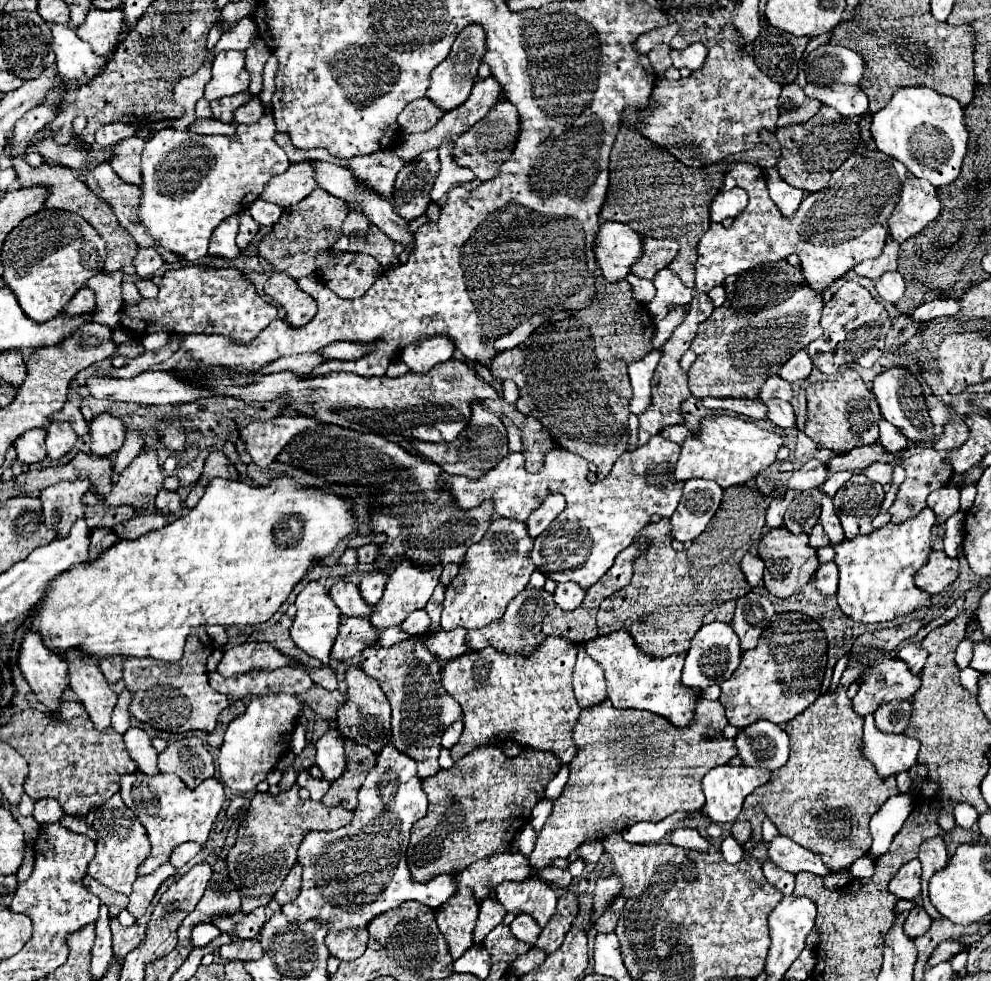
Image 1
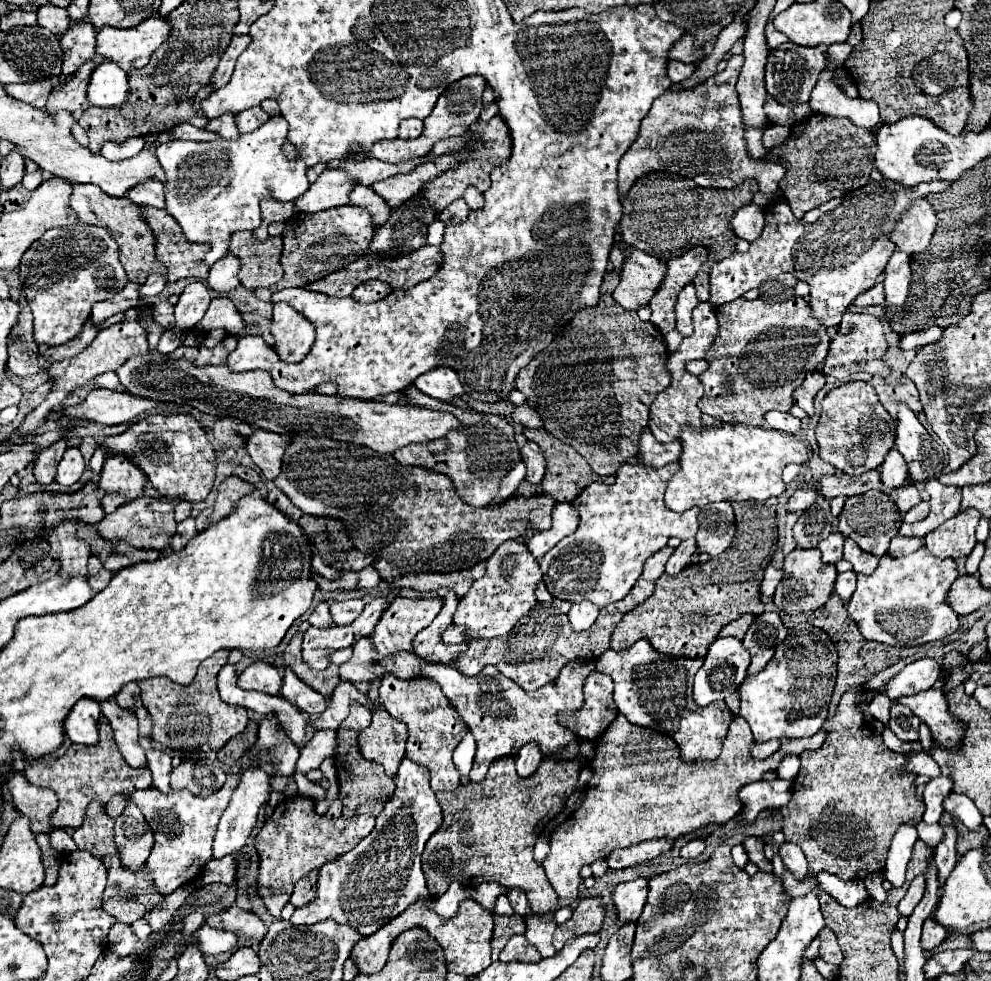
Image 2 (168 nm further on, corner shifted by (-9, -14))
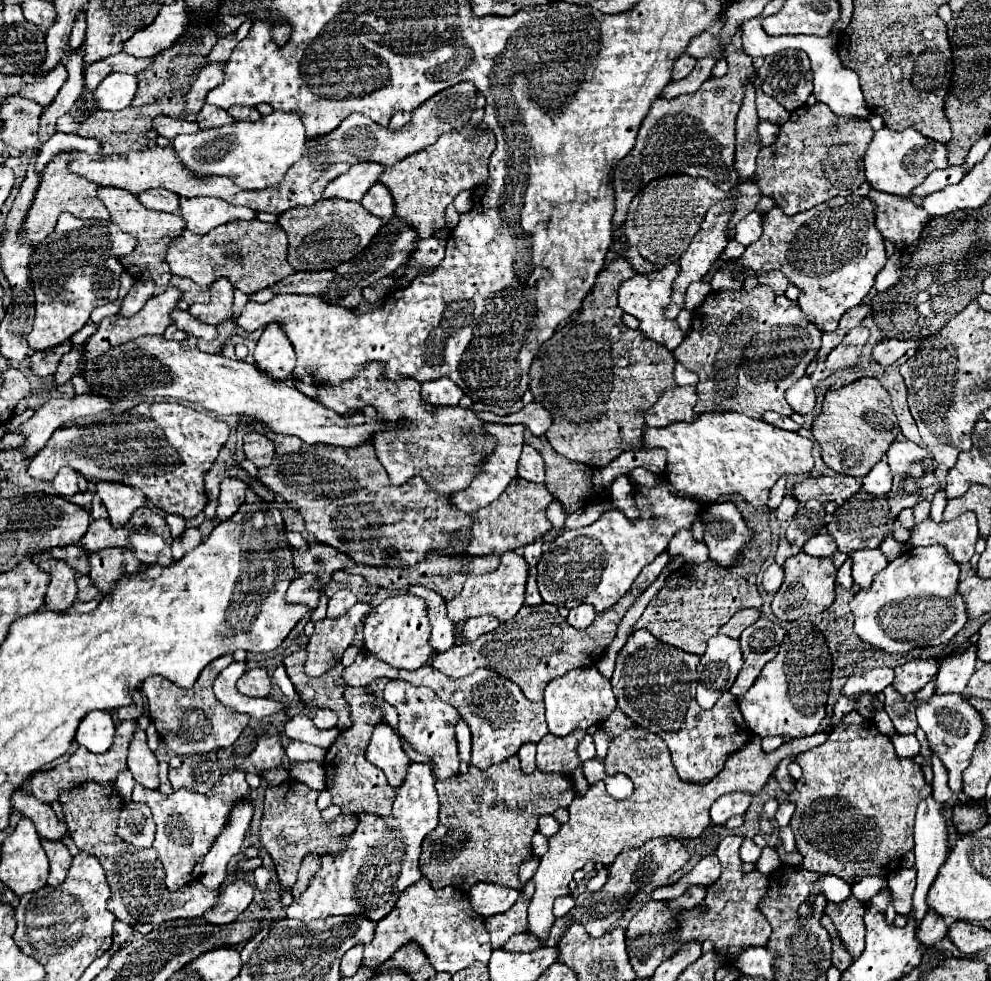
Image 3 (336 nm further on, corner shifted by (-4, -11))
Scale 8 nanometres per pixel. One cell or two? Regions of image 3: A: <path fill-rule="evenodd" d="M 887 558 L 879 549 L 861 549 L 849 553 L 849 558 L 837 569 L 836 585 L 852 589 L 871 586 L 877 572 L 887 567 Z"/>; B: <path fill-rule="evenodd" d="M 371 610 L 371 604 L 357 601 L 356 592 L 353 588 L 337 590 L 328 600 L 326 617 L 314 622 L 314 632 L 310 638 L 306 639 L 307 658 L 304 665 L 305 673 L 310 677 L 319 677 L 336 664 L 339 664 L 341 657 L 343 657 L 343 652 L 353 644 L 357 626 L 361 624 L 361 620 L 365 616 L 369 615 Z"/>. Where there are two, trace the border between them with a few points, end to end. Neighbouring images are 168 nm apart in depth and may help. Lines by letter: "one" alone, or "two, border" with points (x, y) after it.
A: two, border (849, 557), (851, 577), (855, 587)
B: two, border (358, 603), (355, 603), (345, 613), (337, 617), (325, 617)

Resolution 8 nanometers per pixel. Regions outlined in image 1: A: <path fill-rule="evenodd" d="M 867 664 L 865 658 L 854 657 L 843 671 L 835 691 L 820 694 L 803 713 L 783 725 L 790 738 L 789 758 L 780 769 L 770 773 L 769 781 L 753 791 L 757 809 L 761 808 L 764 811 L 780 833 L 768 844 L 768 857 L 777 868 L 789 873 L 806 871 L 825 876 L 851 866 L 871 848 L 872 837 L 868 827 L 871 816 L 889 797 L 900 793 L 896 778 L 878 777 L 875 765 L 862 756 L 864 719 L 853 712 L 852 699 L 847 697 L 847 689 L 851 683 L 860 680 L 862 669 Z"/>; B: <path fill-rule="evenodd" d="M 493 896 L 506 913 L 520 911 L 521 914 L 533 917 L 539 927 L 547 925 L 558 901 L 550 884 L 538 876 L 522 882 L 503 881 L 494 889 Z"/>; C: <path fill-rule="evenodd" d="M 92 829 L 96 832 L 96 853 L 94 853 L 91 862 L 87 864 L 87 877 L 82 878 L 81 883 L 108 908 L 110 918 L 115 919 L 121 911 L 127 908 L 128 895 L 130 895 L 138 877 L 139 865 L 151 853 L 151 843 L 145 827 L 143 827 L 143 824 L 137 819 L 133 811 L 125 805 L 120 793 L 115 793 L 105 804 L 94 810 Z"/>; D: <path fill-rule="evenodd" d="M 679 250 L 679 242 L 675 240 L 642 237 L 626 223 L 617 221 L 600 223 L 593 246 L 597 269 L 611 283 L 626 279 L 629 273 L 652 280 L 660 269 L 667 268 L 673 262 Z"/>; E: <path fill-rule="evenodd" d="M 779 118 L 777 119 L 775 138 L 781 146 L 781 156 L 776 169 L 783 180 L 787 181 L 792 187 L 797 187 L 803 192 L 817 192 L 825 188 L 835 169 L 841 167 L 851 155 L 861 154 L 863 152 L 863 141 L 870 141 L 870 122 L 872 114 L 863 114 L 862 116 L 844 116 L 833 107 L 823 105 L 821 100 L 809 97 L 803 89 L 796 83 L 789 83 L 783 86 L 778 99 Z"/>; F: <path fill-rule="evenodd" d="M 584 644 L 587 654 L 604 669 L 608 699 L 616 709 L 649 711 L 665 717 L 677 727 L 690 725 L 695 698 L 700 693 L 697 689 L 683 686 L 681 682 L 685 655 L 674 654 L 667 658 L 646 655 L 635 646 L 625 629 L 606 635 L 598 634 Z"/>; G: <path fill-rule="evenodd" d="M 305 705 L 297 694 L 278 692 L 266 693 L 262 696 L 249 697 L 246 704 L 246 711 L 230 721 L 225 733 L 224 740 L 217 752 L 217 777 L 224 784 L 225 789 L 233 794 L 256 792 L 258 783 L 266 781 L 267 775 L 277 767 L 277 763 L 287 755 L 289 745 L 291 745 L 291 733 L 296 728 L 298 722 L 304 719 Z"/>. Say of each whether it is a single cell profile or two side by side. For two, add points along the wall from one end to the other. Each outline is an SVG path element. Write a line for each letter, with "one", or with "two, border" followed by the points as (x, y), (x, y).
A: two, border (779, 834), (791, 838), (814, 852), (832, 872)
B: one
C: two, border (87, 877), (93, 877), (113, 891), (121, 892), (127, 896)
D: two, border (642, 237), (640, 239), (640, 256), (630, 267), (630, 272)
E: two, border (822, 104), (809, 120), (778, 128)
F: one
G: one

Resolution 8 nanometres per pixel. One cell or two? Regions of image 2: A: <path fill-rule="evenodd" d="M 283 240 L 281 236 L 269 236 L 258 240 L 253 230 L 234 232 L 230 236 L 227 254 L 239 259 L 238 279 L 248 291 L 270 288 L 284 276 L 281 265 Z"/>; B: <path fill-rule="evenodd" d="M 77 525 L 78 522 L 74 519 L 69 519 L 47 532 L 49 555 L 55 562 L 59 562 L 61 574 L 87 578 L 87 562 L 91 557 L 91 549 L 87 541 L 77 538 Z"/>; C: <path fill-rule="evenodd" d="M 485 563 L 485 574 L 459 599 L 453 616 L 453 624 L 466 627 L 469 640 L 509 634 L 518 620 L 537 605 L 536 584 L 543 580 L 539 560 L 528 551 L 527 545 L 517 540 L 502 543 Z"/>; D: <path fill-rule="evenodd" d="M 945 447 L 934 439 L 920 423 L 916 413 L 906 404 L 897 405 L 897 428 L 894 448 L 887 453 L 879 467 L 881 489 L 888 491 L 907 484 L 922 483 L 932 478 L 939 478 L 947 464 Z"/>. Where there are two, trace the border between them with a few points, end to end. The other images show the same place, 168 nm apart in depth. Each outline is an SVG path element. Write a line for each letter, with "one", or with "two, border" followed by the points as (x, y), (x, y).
A: one
B: one
C: one
D: two, border (894, 448), (905, 461), (909, 483)

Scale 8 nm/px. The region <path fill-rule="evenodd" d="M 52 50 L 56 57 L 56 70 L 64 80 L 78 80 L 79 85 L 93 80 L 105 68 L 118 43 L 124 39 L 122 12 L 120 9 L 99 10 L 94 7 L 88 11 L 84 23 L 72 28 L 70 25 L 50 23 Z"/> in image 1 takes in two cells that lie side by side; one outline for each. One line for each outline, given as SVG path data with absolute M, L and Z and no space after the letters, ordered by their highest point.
M92 7L91 10L88 11L84 23L74 28L74 31L76 31L77 37L79 37L81 41L85 41L85 44L90 46L93 53L108 60L112 57L114 49L118 47L118 43L124 39L122 30L122 12L118 8L99 10Z
M50 23L49 28L52 33L50 44L56 57L55 69L60 78L78 80L79 85L84 85L105 68L108 60L93 53L70 25Z

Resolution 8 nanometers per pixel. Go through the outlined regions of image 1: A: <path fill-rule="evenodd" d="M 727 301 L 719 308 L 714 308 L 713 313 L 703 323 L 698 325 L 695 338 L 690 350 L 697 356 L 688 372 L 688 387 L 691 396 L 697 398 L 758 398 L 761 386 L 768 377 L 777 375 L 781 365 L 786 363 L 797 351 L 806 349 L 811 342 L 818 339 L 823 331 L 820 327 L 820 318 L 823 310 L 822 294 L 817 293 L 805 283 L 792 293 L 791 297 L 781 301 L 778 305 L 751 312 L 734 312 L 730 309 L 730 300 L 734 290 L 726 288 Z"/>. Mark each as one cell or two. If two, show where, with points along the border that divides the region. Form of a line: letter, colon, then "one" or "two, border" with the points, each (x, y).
A: one

